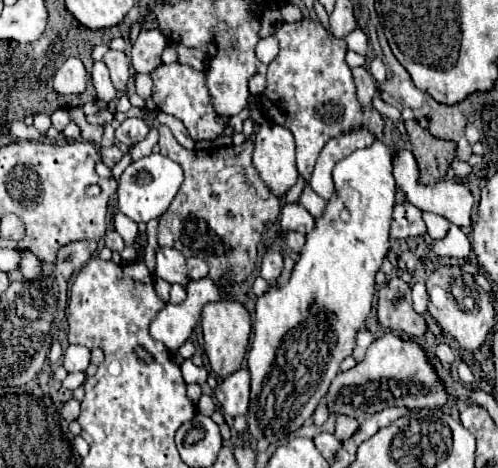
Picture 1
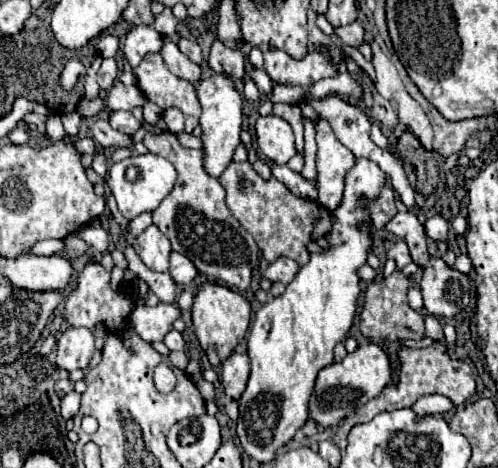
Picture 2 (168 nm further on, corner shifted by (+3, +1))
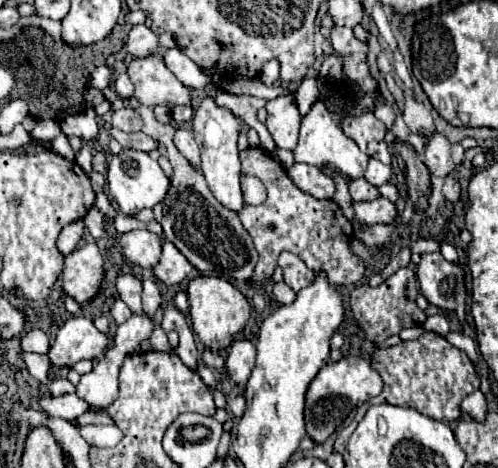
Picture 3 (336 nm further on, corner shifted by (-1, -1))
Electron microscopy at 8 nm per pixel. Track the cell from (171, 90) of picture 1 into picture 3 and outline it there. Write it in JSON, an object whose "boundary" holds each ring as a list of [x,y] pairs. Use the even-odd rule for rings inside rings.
{"boundary":[[[160,55],[132,59],[128,77],[134,83],[134,97],[142,105],[190,105],[190,89],[168,71]]]}

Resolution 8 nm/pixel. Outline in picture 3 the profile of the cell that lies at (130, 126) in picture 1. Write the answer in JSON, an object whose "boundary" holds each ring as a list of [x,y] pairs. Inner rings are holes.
{"boundary":[[[122,107],[122,109],[112,113],[112,127],[120,129],[120,131],[140,131],[142,129],[142,119],[134,109]]]}

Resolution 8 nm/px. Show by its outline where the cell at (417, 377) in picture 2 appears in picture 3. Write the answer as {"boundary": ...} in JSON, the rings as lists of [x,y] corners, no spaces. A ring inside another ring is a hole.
{"boundary":[[[422,333],[414,341],[400,341],[394,347],[388,349],[376,349],[372,353],[372,367],[378,371],[378,375],[384,381],[384,389],[378,397],[368,399],[358,407],[356,419],[352,421],[350,427],[346,427],[338,439],[336,439],[336,449],[344,449],[348,435],[356,427],[356,423],[364,417],[368,407],[380,405],[380,403],[390,403],[390,405],[404,405],[412,407],[428,417],[434,417],[438,421],[458,421],[462,419],[460,403],[466,395],[476,391],[480,387],[480,379],[476,375],[476,369],[472,361],[466,357],[464,351],[456,349],[450,345],[442,335],[438,333]]]}

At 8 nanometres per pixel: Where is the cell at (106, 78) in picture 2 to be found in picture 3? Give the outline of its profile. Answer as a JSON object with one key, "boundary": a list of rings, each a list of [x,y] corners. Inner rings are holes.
{"boundary":[[[102,65],[102,67],[96,67],[90,75],[90,85],[96,87],[96,89],[104,89],[108,85],[112,85],[112,75],[114,75],[114,69]]]}

